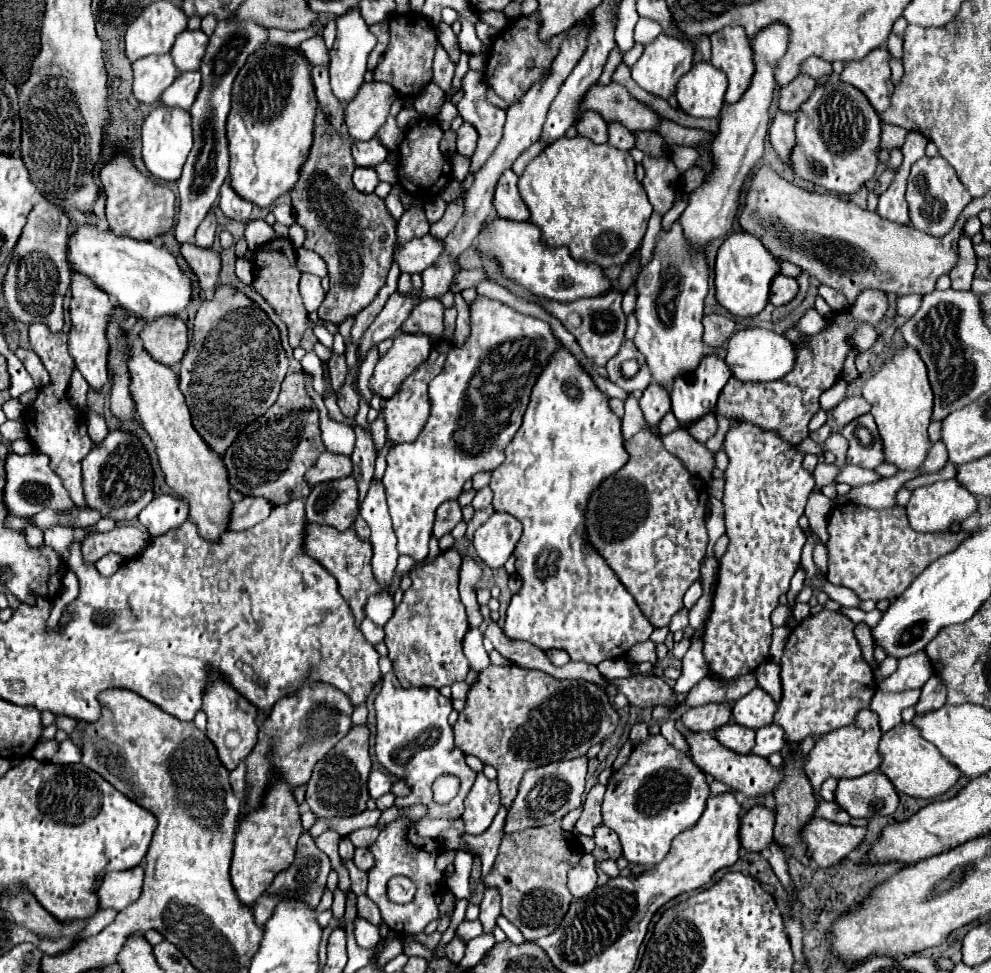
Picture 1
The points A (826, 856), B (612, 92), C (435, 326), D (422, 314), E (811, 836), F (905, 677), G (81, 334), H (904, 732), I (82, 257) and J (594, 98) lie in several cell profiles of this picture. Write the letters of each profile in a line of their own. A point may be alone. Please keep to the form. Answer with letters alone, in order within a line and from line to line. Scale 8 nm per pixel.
A E
B J
C D
F
G
H
I

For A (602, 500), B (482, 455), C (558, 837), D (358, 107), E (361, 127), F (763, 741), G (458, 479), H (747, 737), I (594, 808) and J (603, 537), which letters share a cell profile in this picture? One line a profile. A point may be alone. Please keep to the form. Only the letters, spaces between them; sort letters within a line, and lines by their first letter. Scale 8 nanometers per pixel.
A J
B G
C
D E
F
H
I

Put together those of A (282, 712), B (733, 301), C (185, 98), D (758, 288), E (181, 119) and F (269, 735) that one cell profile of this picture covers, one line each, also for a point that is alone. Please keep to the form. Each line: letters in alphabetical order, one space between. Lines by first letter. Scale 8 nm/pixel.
A F
B D
C
E

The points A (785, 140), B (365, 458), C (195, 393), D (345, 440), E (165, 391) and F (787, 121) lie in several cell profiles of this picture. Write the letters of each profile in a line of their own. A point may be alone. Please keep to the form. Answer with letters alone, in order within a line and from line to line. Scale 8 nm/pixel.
A F
B
C
D
E

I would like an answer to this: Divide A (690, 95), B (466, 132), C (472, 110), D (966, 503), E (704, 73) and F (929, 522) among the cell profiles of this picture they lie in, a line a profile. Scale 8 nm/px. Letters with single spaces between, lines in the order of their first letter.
A E
B
C
D F

